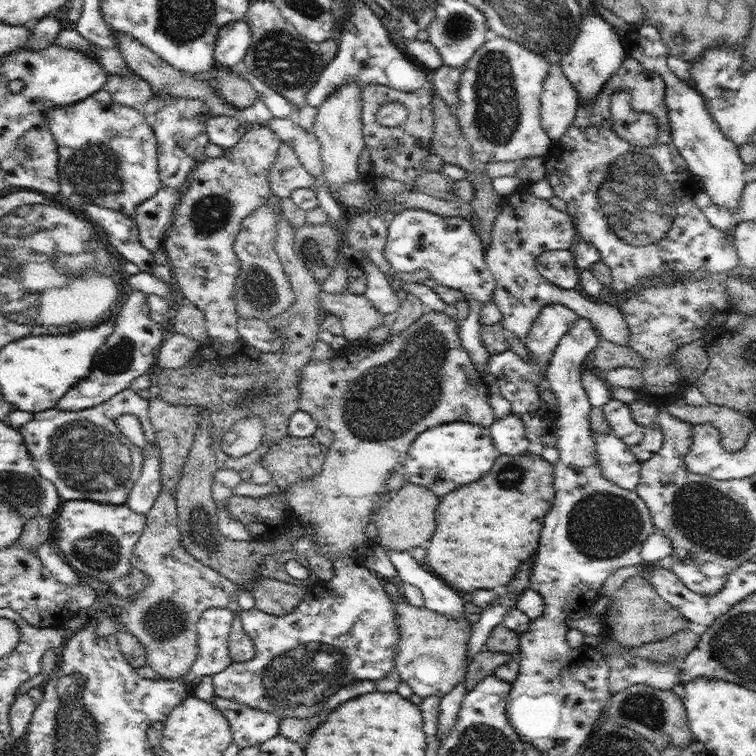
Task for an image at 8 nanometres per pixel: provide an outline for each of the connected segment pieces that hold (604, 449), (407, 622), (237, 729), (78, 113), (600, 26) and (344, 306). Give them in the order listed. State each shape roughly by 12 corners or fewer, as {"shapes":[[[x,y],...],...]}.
{"shapes":[[[591,431],[603,475],[636,490],[642,462],[613,431]],[[394,602],[395,668],[422,698],[467,675],[472,626],[425,606]],[[216,694],[214,705],[241,749],[279,733],[274,713],[245,707]],[[54,106],[60,194],[133,215],[162,184],[141,109]],[[584,11],[561,69],[592,103],[627,56],[599,14]],[[319,292],[325,313],[341,320],[347,340],[391,322],[354,293]]]}

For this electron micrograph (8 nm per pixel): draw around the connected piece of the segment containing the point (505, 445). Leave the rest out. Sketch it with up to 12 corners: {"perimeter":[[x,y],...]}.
{"perimeter":[[514,413],[489,426],[501,454],[520,456],[531,446]]}

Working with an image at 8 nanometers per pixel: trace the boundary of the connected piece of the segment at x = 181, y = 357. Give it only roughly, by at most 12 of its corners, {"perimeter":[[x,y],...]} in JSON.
{"perimeter":[[170,332],[155,360],[156,370],[184,368],[201,344]]}

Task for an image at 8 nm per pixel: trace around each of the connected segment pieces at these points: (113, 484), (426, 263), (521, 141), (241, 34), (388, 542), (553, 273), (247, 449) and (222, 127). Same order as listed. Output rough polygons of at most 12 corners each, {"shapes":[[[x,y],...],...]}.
{"shapes":[[[149,399],[32,413],[18,429],[63,501],[124,505],[143,450],[118,428]],[[409,208],[389,217],[395,271],[486,304],[497,282],[472,224]],[[502,36],[462,67],[479,165],[545,158],[549,60]],[[245,18],[218,33],[214,58],[234,66],[252,44]],[[406,482],[372,512],[385,550],[430,542],[438,497]],[[546,249],[537,271],[566,290],[579,286],[571,249]],[[248,416],[223,437],[224,453],[254,452],[264,436],[259,416]],[[227,115],[207,121],[210,142],[234,148],[246,131]]]}

